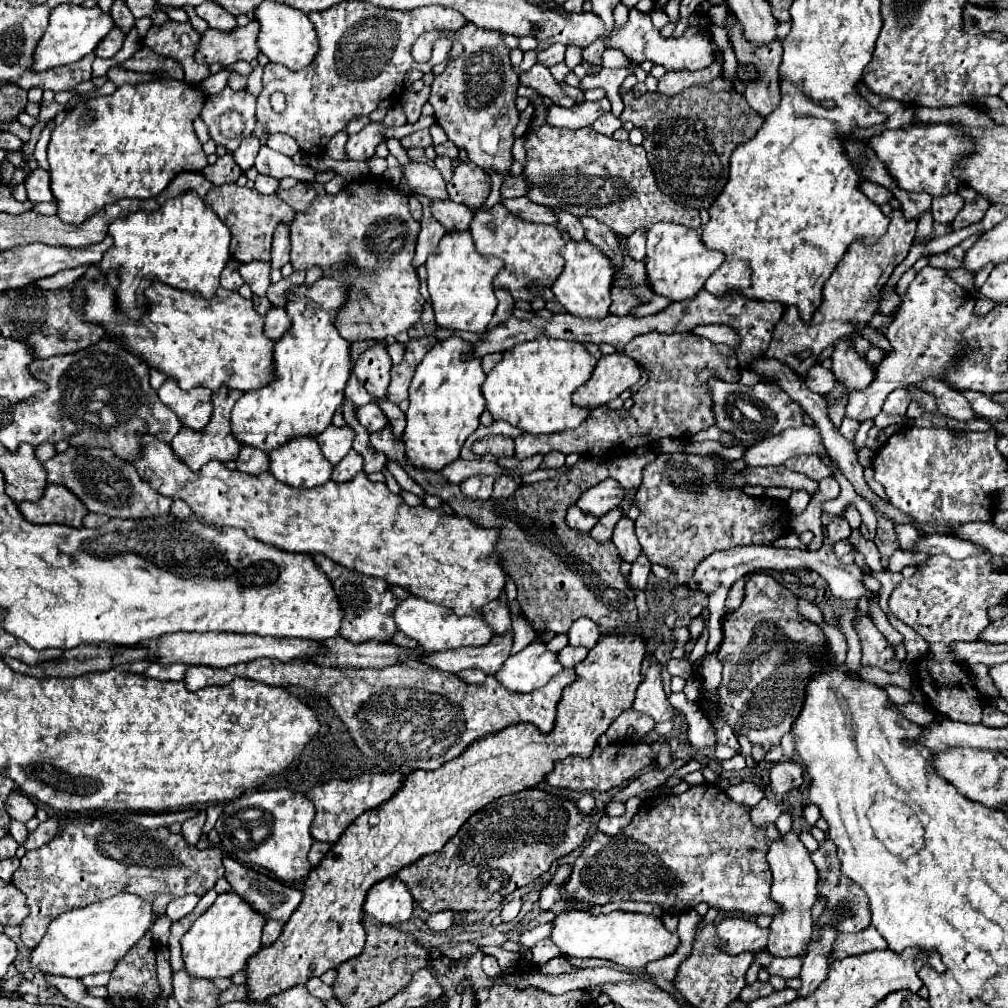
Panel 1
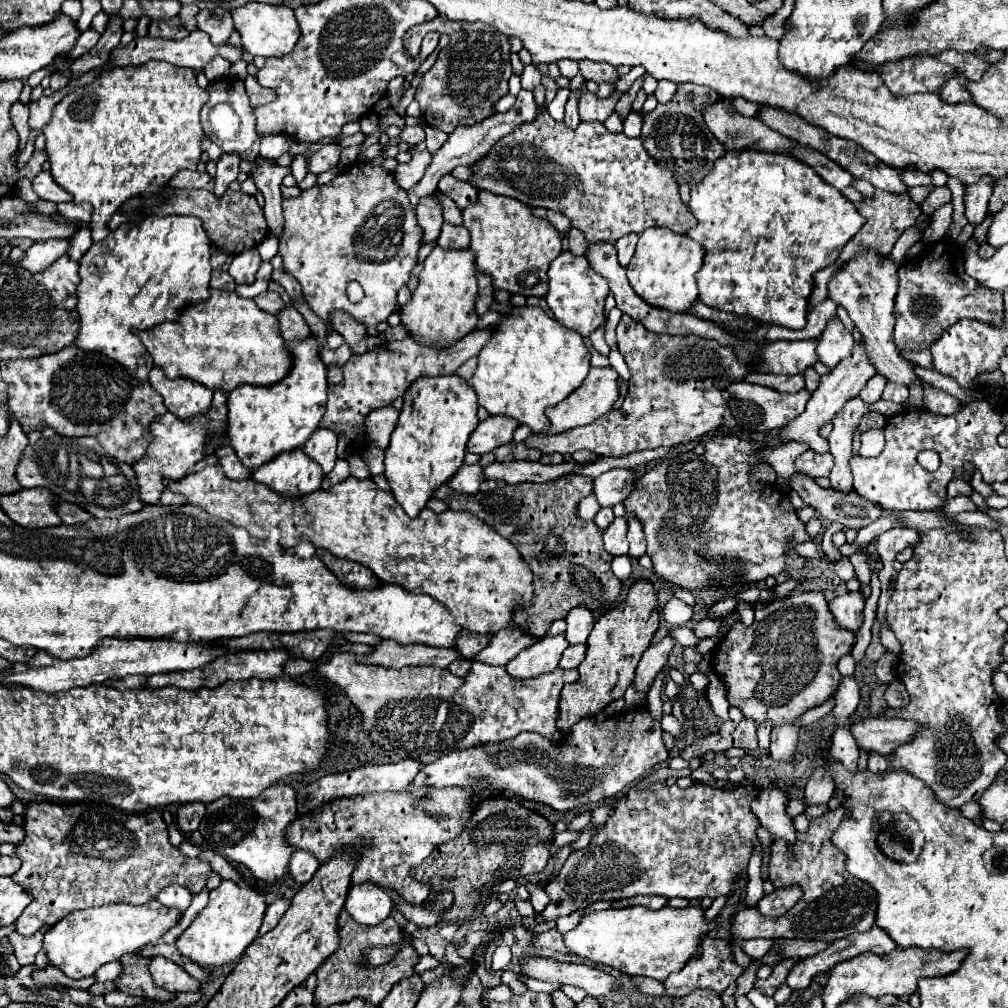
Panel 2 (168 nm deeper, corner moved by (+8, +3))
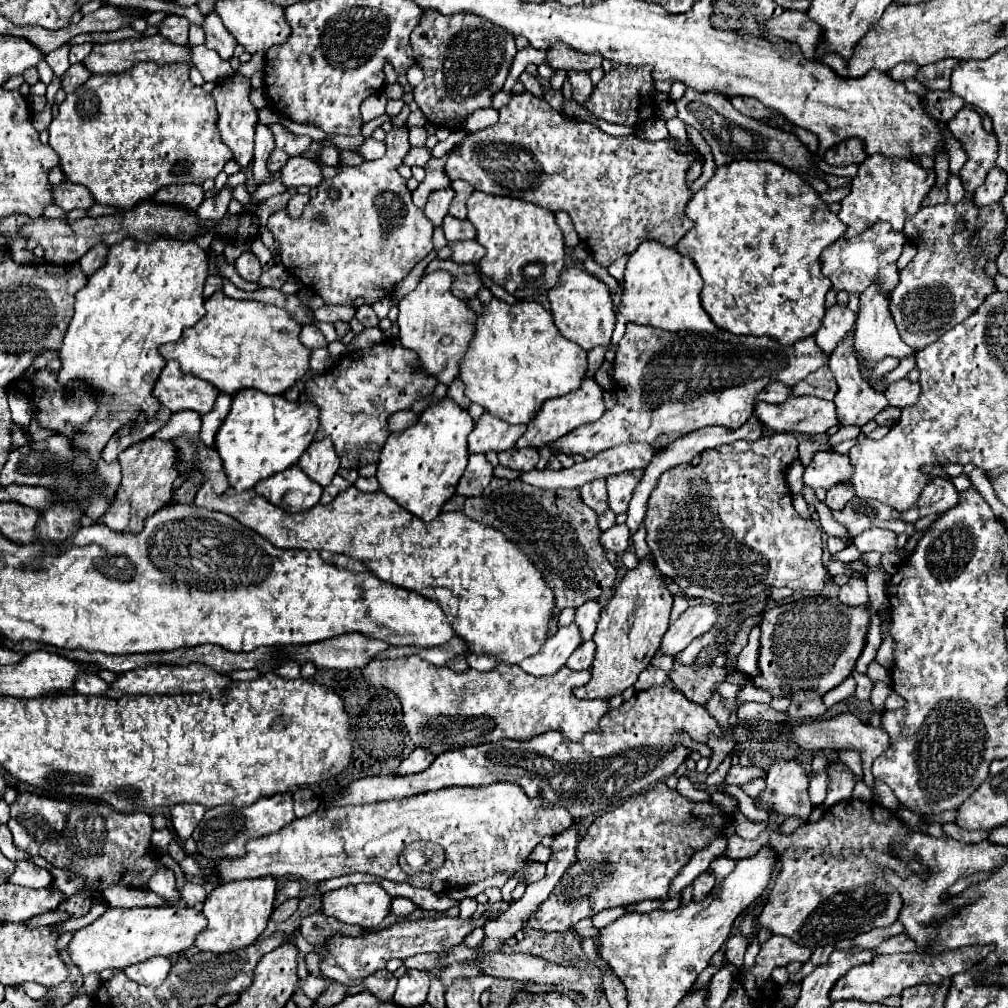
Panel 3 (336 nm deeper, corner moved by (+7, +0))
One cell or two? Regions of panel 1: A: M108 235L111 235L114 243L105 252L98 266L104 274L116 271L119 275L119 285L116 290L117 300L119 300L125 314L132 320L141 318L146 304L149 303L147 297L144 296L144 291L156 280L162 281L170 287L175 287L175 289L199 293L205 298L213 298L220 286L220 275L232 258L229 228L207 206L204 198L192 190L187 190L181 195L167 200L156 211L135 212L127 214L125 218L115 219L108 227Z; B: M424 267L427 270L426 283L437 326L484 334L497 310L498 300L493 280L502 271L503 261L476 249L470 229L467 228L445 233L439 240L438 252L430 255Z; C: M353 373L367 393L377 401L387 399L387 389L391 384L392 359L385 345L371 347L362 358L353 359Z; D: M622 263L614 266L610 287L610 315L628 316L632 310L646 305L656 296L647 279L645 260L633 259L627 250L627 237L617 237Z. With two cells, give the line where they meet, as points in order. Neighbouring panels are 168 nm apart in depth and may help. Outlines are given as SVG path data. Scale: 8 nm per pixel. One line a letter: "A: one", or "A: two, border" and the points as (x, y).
A: one
B: one
C: one
D: one

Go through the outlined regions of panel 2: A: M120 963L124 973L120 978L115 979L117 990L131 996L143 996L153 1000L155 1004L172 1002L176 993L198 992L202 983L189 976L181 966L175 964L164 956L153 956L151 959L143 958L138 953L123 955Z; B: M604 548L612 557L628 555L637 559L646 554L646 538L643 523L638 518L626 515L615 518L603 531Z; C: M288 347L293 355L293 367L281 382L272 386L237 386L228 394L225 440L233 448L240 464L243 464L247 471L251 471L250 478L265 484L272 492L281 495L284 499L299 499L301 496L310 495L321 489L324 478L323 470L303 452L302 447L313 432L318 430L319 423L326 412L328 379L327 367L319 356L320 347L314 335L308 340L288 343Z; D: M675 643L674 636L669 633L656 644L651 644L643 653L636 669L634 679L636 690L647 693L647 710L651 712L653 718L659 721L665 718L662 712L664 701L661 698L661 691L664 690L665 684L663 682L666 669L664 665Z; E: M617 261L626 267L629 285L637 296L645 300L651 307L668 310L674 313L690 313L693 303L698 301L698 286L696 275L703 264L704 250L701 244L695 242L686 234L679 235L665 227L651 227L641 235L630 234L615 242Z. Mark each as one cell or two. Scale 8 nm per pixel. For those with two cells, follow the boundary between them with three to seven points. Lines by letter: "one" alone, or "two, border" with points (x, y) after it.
A: two, border (149, 959), (147, 961), (147, 970), (151, 980), (158, 986), (175, 993)
B: two, border (625, 516), (627, 524), (626, 538), (629, 545), (628, 554)
C: two, border (301, 448), (297, 447), (294, 450), (279, 453), (269, 462), (264, 463), (251, 473)
D: two, border (664, 666), (652, 681), (647, 692)
E: two, border (639, 235), (634, 251), (626, 266)

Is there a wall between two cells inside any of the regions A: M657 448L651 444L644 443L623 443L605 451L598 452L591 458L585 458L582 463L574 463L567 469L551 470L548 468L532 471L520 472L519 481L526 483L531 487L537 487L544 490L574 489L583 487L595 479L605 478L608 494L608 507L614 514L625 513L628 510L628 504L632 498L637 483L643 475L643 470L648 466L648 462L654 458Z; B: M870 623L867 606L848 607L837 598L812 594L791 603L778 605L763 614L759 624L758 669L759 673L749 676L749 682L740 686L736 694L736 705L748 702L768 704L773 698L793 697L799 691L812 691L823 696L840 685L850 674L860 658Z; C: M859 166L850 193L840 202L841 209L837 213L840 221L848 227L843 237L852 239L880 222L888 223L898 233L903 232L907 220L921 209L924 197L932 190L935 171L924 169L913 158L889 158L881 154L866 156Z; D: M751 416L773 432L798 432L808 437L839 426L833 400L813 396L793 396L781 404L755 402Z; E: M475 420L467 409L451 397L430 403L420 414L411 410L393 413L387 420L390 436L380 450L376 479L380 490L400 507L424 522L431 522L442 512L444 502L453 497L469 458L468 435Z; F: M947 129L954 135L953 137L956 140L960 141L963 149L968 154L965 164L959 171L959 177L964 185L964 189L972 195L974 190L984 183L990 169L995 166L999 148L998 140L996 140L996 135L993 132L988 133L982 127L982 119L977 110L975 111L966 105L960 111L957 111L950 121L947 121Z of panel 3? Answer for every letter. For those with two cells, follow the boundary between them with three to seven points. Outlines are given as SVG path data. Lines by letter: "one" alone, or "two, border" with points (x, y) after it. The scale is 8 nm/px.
A: two, border (643, 469), (631, 468), (622, 470), (605, 478)
B: two, border (749, 682), (765, 689), (773, 697)
C: one
D: one
E: two, border (418, 415), (415, 423), (391, 434)
F: one

